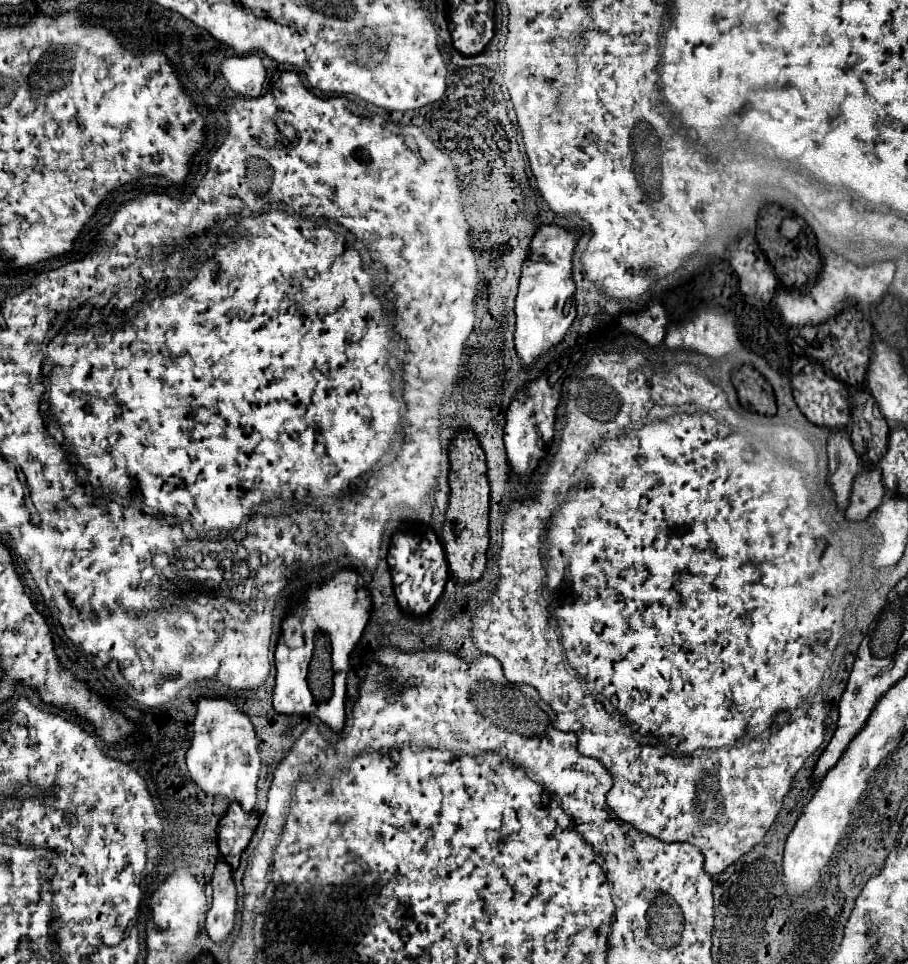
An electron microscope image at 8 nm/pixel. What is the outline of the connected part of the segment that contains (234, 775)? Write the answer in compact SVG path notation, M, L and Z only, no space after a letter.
M199 698L193 726L195 734L187 750L187 768L195 784L209 794L223 794L229 800L241 802L243 810L253 810L261 758L249 716L229 700Z

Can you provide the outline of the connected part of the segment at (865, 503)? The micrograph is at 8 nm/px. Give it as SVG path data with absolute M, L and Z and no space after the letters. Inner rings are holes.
M879 468L863 470L853 482L851 506L847 508L847 518L865 520L873 512L873 508L881 504L883 494L885 494L885 488L883 488L881 470Z

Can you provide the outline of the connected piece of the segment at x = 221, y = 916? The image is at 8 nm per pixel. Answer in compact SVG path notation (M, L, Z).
M219 860L215 864L211 888L213 888L213 902L205 914L205 930L209 932L211 940L221 942L233 930L237 910L237 890L231 878L231 866L227 862Z

